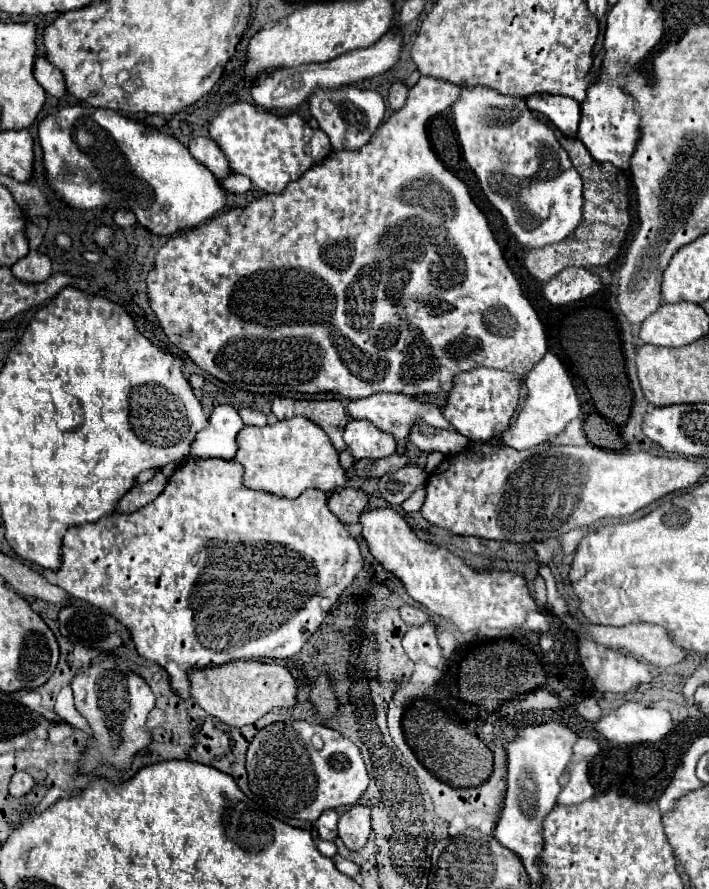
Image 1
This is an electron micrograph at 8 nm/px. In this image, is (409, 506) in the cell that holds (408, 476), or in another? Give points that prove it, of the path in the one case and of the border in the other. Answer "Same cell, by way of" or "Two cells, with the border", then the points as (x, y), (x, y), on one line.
Two cells, with the border (401, 505), (411, 495), (413, 495), (413, 493), (418, 489), (418, 486), (420, 486), (420, 484), (426, 483)

